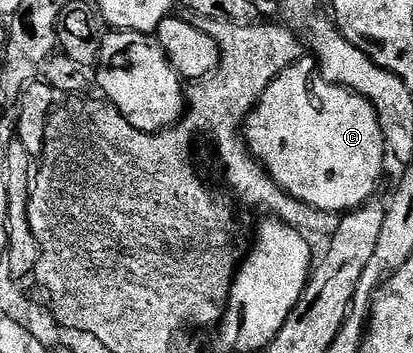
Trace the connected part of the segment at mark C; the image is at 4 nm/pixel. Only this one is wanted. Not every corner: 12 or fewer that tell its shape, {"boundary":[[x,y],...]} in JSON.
{"boundary":[[314,58],[285,69],[245,146],[318,211],[376,198],[383,130]]}

